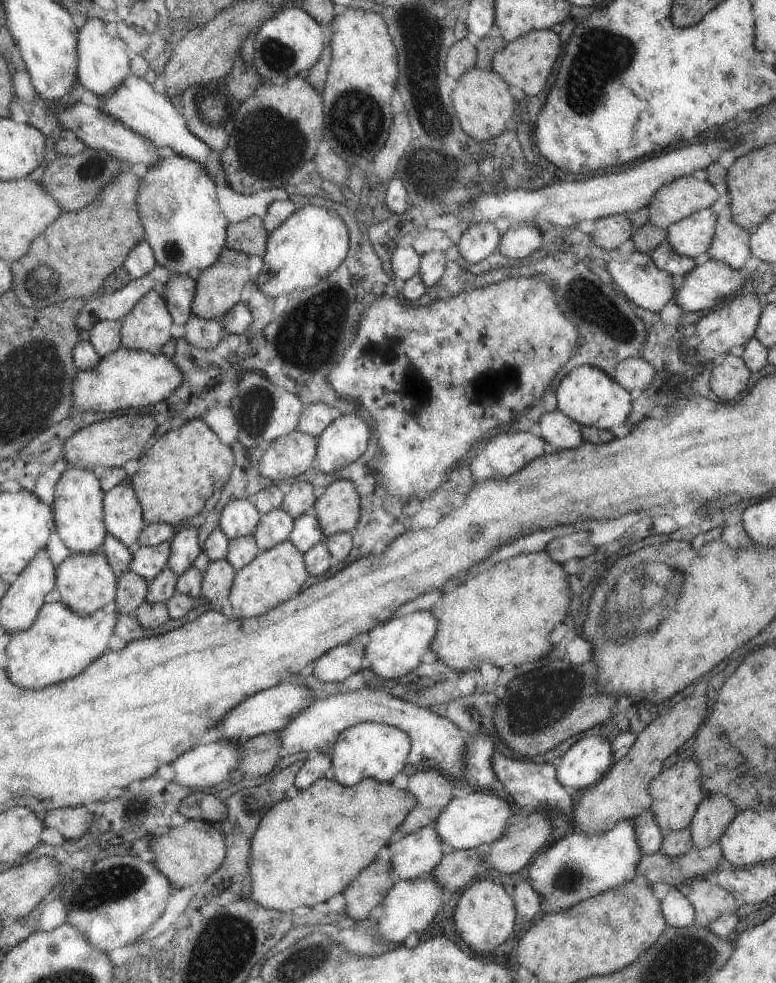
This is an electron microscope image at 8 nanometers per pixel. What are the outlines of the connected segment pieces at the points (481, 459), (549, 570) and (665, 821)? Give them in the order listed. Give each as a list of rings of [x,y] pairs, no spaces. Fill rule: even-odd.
[[[503,432],[481,444],[480,451],[469,462],[469,474],[474,481],[507,478],[519,471],[531,460],[536,460],[553,452],[553,448],[543,442],[542,438],[531,432]]]
[[[573,530],[563,536],[554,537],[545,544],[543,551],[519,553],[496,562],[488,570],[473,572],[453,590],[443,592],[443,596],[430,607],[431,614],[439,620],[439,630],[429,644],[431,652],[437,656],[437,661],[453,672],[463,672],[470,669],[479,670],[483,662],[501,669],[543,658],[551,648],[551,644],[545,640],[547,632],[566,619],[571,604],[571,590],[567,578],[569,574],[563,572],[562,564],[567,560],[579,560],[589,556],[593,554],[593,550],[595,546],[587,542],[586,532]]]
[[[673,752],[663,760],[661,772],[647,784],[647,794],[651,798],[649,810],[663,835],[688,828],[695,809],[704,797],[700,774],[697,761],[687,752]]]

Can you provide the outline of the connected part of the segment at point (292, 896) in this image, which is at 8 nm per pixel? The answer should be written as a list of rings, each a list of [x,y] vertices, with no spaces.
[[[321,777],[295,796],[283,797],[263,814],[249,843],[251,900],[279,912],[297,906],[316,909],[319,903],[342,893],[373,862],[414,806],[415,796],[407,790],[371,778],[345,787]]]

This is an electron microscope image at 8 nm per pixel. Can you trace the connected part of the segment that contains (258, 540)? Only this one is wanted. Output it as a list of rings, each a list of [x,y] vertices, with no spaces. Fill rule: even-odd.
[[[278,507],[260,515],[257,526],[250,535],[255,544],[265,551],[287,538],[293,521],[294,519]]]

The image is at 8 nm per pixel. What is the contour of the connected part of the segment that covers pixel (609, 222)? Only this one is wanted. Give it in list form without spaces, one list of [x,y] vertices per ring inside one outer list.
[[[615,214],[594,219],[591,242],[601,250],[616,251],[619,244],[629,239],[633,233],[631,222],[625,214]]]

